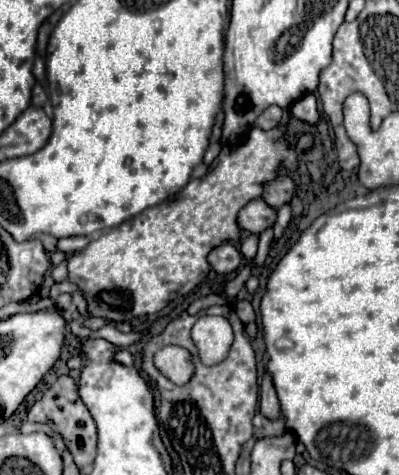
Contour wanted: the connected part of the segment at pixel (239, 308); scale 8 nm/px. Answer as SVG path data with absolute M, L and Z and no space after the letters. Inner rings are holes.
M240 300L240 302L236 304L236 312L238 312L238 316L240 316L242 322L252 322L252 320L256 318L254 308L252 308L252 304L250 304L248 300Z

